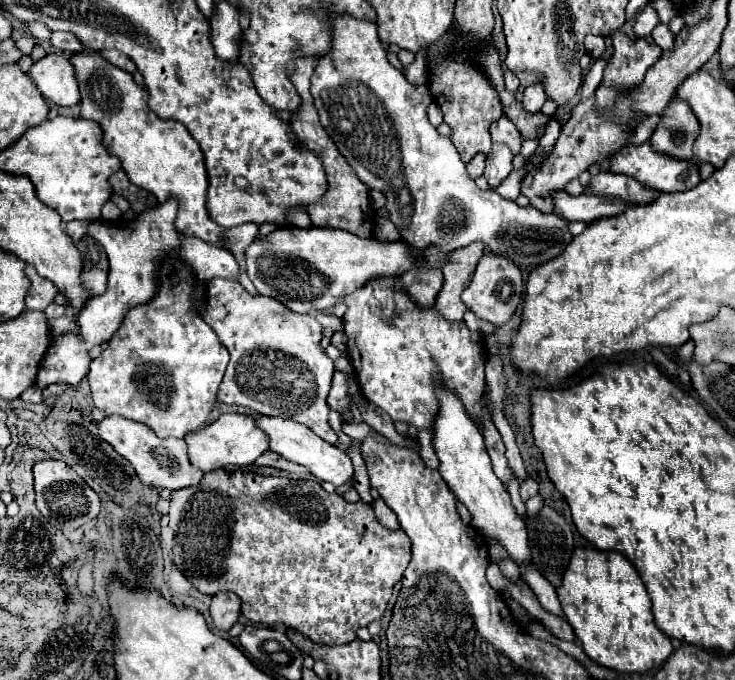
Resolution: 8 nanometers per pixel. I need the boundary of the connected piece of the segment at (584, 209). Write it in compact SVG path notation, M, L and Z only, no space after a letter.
M565 190L553 192L553 204L555 210L567 220L583 220L583 222L593 222L599 218L615 216L625 210L623 202L601 198L601 196L571 196Z

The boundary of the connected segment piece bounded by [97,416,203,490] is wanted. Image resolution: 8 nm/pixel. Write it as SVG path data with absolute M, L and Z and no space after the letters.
M107 416L97 424L97 430L105 442L109 442L123 458L127 458L133 464L141 482L151 488L181 490L187 486L197 486L203 478L199 470L193 470L193 466L189 466L189 458L185 454L185 442L179 438L161 440L153 434L153 430L149 430L149 426L143 426L141 422L129 420L125 416Z

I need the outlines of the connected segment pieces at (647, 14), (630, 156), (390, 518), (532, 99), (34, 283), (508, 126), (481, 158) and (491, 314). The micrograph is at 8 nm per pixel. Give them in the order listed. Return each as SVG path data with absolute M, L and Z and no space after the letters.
M649 2L647 6L645 6L645 10L637 16L637 20L635 20L635 34L637 36L647 36L647 34L651 34L651 30L655 28L659 24L659 16L657 16L657 10L653 8L653 4Z
M649 140L639 144L639 146L623 146L623 148L619 148L609 160L609 170L633 176L643 186L659 190L659 192L683 192L683 190L695 188L701 182L699 162L697 160L679 160L679 158L671 158L667 154L659 154L659 152L655 152L651 148Z
M377 498L373 500L373 510L377 514L377 520L387 526L387 528L399 528L399 520L397 520L397 514L385 504L383 498Z
M531 84L531 86L525 88L521 104L523 104L523 108L525 108L527 112L539 112L541 106L545 104L545 100L547 100L545 86L543 86L543 84Z
M27 266L25 272L27 272L27 278L31 280L31 288L29 288L31 296L25 298L25 306L29 310L41 310L43 312L55 300L59 290L53 282L49 282L47 278L41 278L33 266Z
M501 116L501 118L491 126L489 132L491 132L493 142L501 142L501 144L509 146L513 154L519 154L521 144L523 144L523 134L517 130L517 126L515 126L507 116Z
M477 154L469 164L467 164L467 172L473 180L477 180L479 176L483 176L483 168L485 168L485 154Z
M485 254L479 260L477 270L475 270L469 286L461 294L465 306L477 318L481 318L485 322L491 322L493 326L503 326L505 322L511 320L511 316L515 314L517 306L521 304L521 296L523 296L521 270L517 268L515 262L507 260L505 256L495 256L495 254Z

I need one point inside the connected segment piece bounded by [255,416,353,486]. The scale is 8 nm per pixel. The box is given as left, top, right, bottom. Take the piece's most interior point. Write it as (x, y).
(297, 443)

